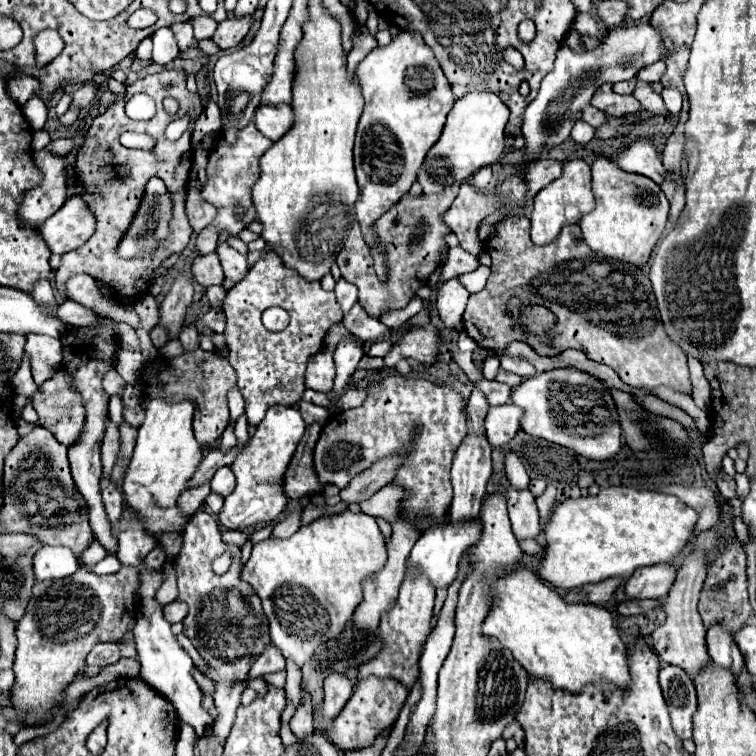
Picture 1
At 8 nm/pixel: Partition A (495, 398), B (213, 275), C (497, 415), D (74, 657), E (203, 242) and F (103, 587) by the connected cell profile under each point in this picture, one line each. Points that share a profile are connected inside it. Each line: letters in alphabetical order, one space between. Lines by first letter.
A
B
C
D F
E

